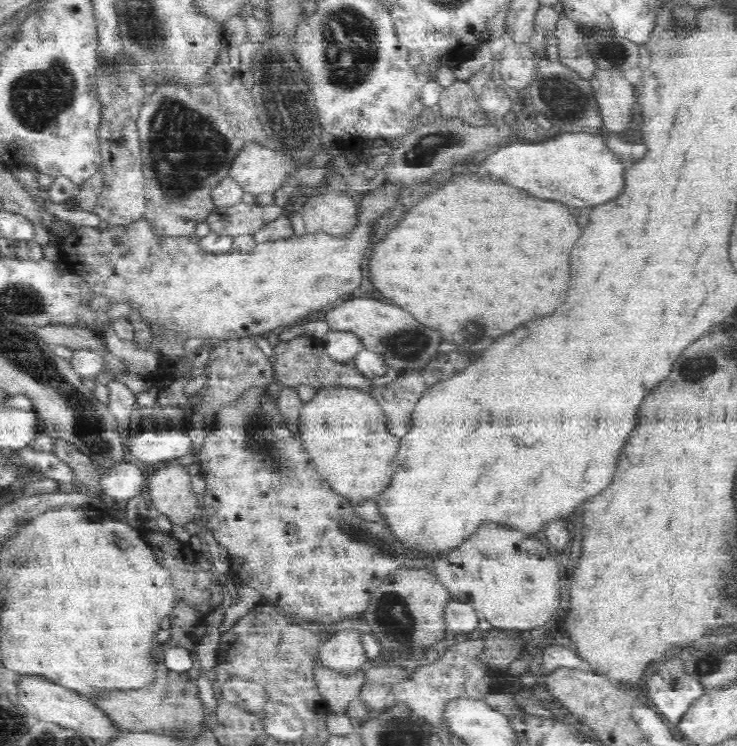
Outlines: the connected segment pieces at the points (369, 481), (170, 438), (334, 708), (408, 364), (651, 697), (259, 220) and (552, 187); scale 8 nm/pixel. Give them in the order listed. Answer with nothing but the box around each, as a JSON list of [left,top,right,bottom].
[[296,386,400,505],[128,430,192,467],[310,656,368,714],[321,296,442,370],[646,656,705,726],[204,201,285,237],[473,130,622,208]]

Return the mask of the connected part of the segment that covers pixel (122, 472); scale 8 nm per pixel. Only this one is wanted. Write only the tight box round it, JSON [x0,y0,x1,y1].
[103,463,149,501]

